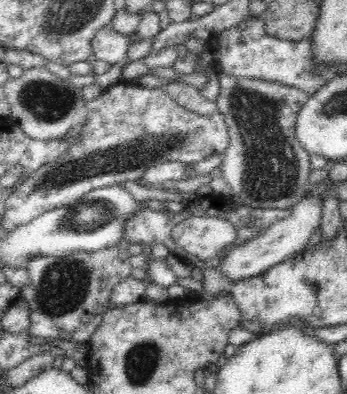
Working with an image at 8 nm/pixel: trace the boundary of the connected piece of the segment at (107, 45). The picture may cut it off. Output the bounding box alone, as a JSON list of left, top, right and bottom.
[92,23,131,65]

